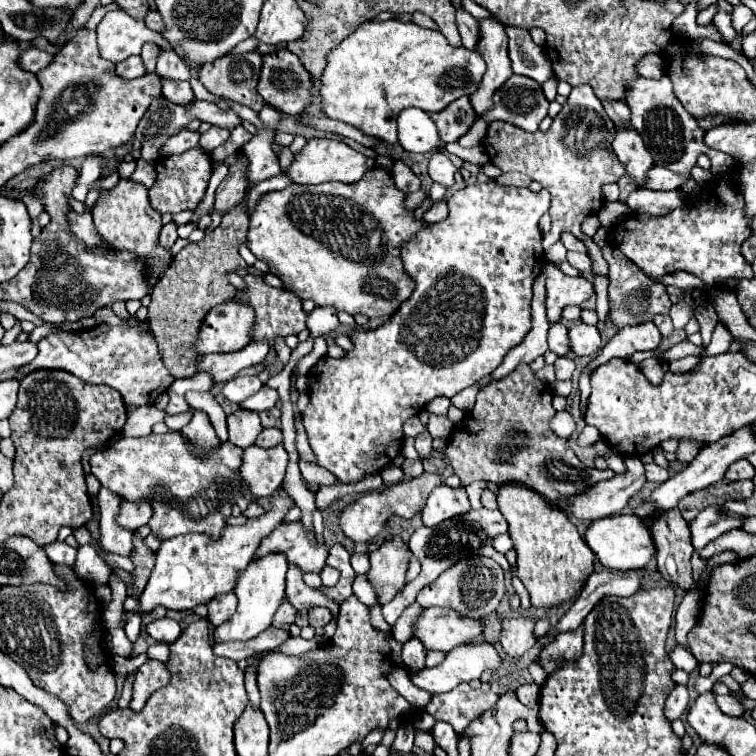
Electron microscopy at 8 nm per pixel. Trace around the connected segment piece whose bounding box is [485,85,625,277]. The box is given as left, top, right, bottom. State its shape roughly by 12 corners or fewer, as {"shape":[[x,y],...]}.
{"shape":[[589,85],[571,91],[549,131],[495,121],[485,147],[503,173],[551,193],[547,251],[603,207],[625,175],[615,123]]}

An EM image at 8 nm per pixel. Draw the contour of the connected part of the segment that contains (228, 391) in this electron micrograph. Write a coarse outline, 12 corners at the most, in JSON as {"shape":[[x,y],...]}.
{"shape":[[255,375],[235,377],[225,383],[223,395],[239,403],[259,391]]}

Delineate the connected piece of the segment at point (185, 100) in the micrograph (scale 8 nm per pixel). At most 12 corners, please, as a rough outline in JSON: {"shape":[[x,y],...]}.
{"shape":[[163,81],[163,95],[179,105],[195,99],[189,81]]}

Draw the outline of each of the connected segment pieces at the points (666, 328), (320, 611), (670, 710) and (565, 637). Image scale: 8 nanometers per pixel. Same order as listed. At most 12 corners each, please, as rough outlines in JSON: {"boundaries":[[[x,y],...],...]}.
{"boundaries":[[[655,315],[653,323],[663,337],[673,333],[669,315]],[[327,607],[309,609],[311,627],[325,627],[331,621]],[[675,685],[665,701],[669,721],[681,717],[689,705],[689,689]],[[583,627],[559,633],[541,653],[547,673],[559,659],[577,659],[583,647]]]}

